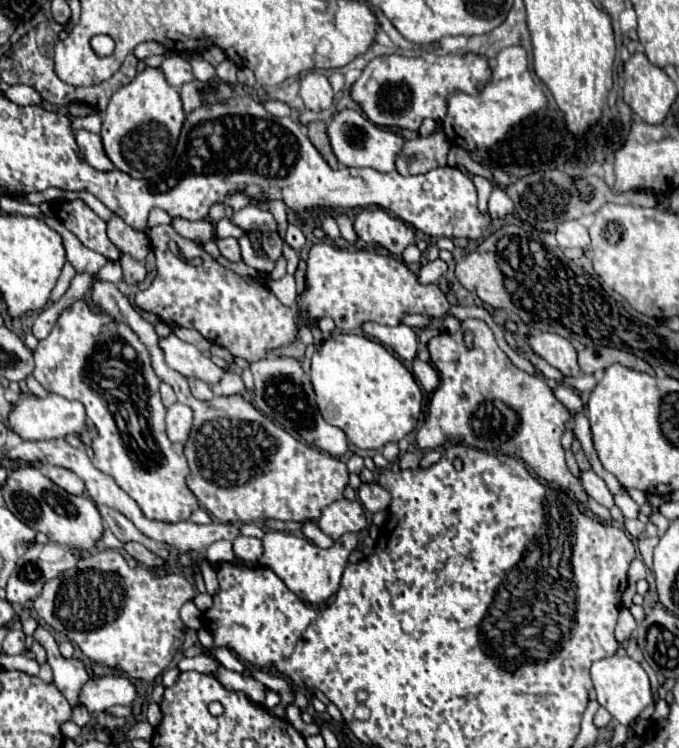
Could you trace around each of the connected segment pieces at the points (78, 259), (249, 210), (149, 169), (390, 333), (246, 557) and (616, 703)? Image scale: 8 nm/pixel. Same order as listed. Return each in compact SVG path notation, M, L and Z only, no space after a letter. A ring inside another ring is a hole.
M42 215L40 217L50 229L54 229L56 233L60 233L60 237L64 239L64 247L66 247L66 257L70 259L72 267L76 269L76 273L90 273L90 275L98 275L98 271L108 263L106 257L102 257L100 253L94 253L92 249L84 247L82 241L78 237L74 237L74 233L70 233L56 217L50 215Z
M252 205L240 209L238 213L232 213L230 219L234 225L244 229L246 233L248 231L266 231L266 229L274 231L276 229L276 221L274 221L272 213L264 211L260 207L252 207Z
M144 69L130 85L118 89L112 95L102 115L100 137L104 151L114 169L134 179L152 179L168 167L182 129L182 121L184 111L178 91L168 85L160 69Z
M366 321L360 325L362 333L378 339L382 345L390 347L400 359L414 359L416 357L416 345L418 345L418 335L412 327L408 325L380 325L374 321Z
M240 535L234 539L234 553L246 563L258 563L258 559L262 557L262 541L256 537Z
M614 655L614 657L600 659L590 667L590 673L592 673L594 689L598 693L598 703L604 709L608 709L608 713L622 725L628 725L632 719L636 719L640 715L642 709L646 709L648 705L654 703L648 673L644 671L644 667L638 661L630 659L628 655L624 655L624 657Z

